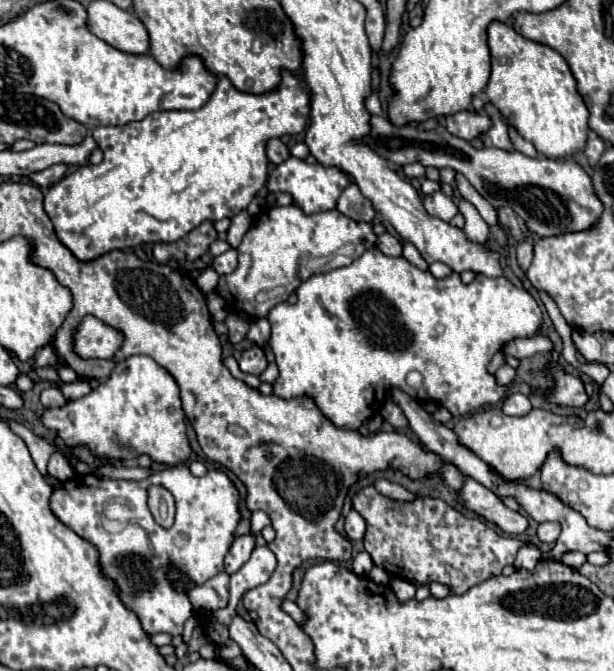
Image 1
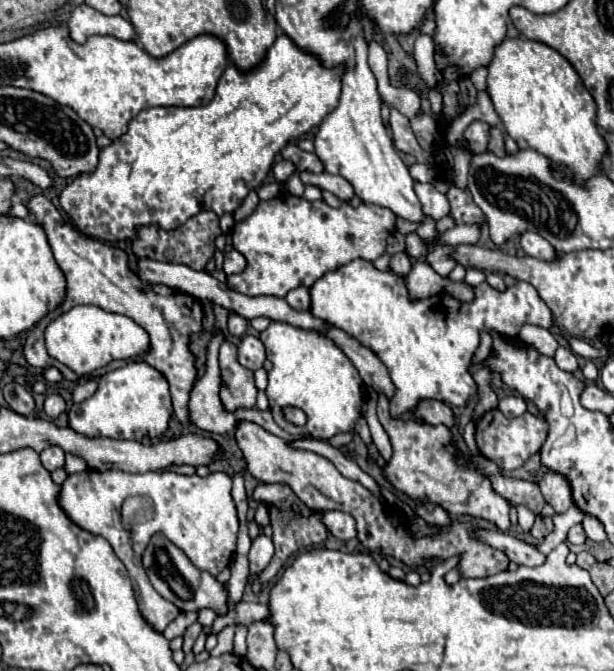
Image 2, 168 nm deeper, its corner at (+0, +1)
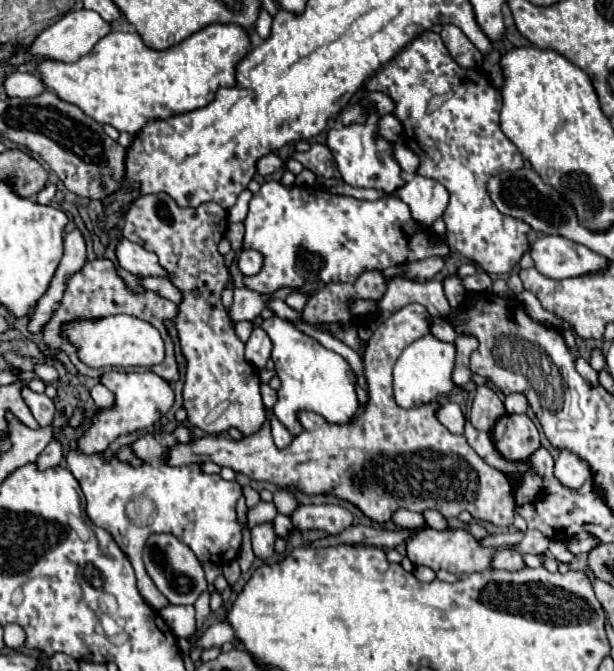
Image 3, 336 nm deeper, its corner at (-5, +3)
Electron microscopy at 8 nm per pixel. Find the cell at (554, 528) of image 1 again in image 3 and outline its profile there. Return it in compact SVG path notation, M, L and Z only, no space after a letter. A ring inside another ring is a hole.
M562 451L554 463L554 477L568 489L580 489L590 479L588 463L570 451Z

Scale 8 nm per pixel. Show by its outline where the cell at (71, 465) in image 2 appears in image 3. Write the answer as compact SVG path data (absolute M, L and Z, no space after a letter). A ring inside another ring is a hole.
M110 371L110 373L102 375L100 381L102 381L102 385L108 385L108 389L116 395L116 399L114 399L112 407L100 409L100 411L96 411L92 415L88 429L78 439L76 449L80 449L80 453L88 453L88 455L100 453L110 443L114 443L118 437L152 427L174 405L172 387L152 371L142 371L142 373L138 373L138 371L130 371L130 373L126 373L126 371Z

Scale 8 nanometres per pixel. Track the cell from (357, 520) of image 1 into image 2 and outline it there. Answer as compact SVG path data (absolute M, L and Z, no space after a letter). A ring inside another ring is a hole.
M323 511L321 513L321 521L323 525L327 527L327 531L331 535L335 535L337 539L353 539L357 537L357 531L355 531L355 519L343 511Z

